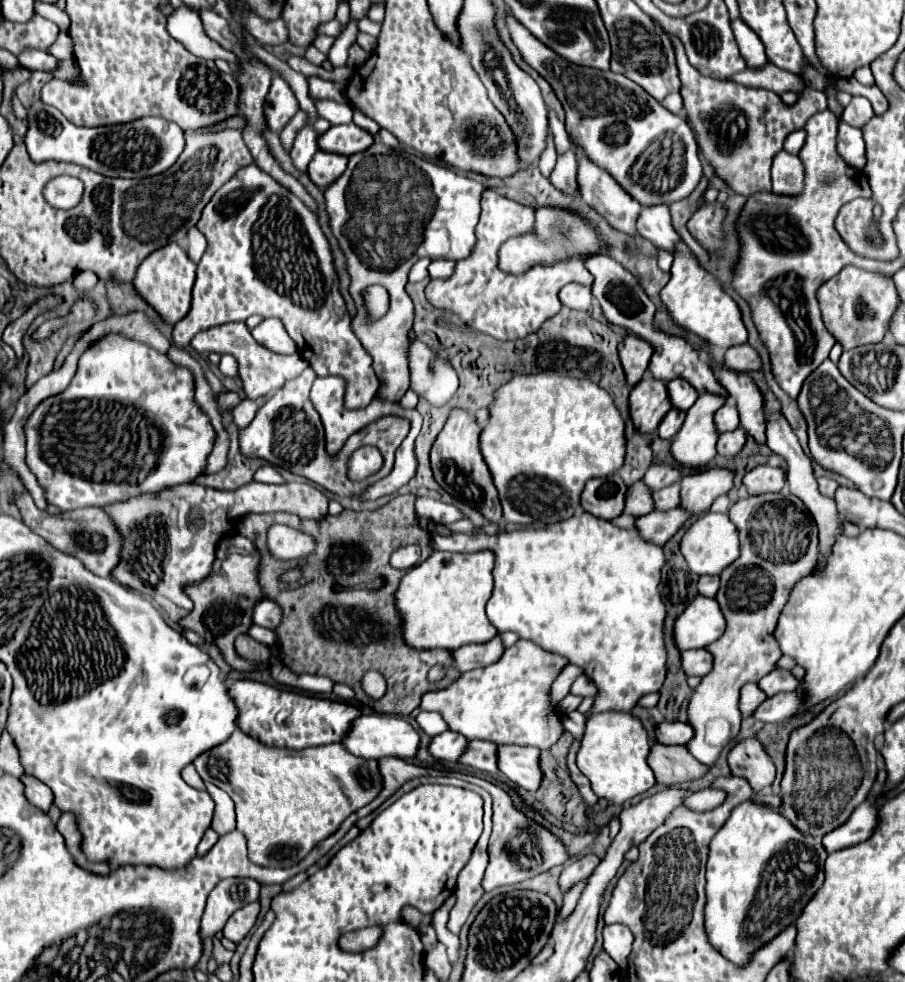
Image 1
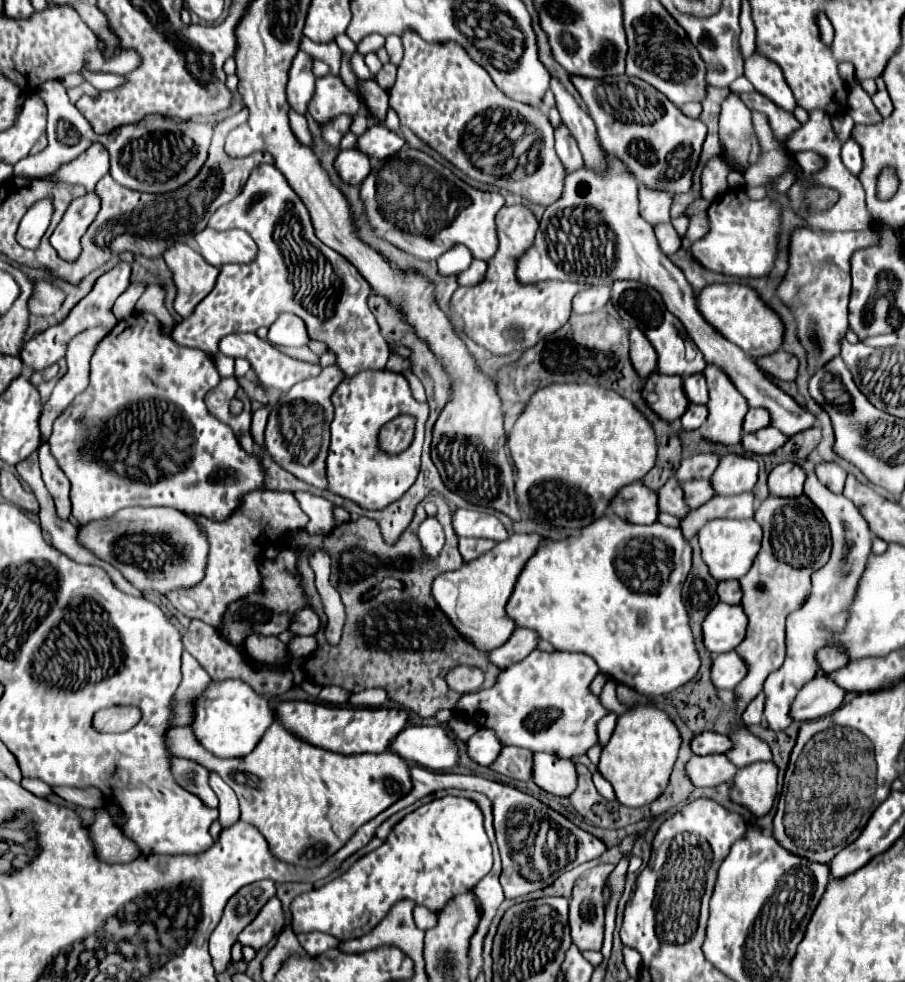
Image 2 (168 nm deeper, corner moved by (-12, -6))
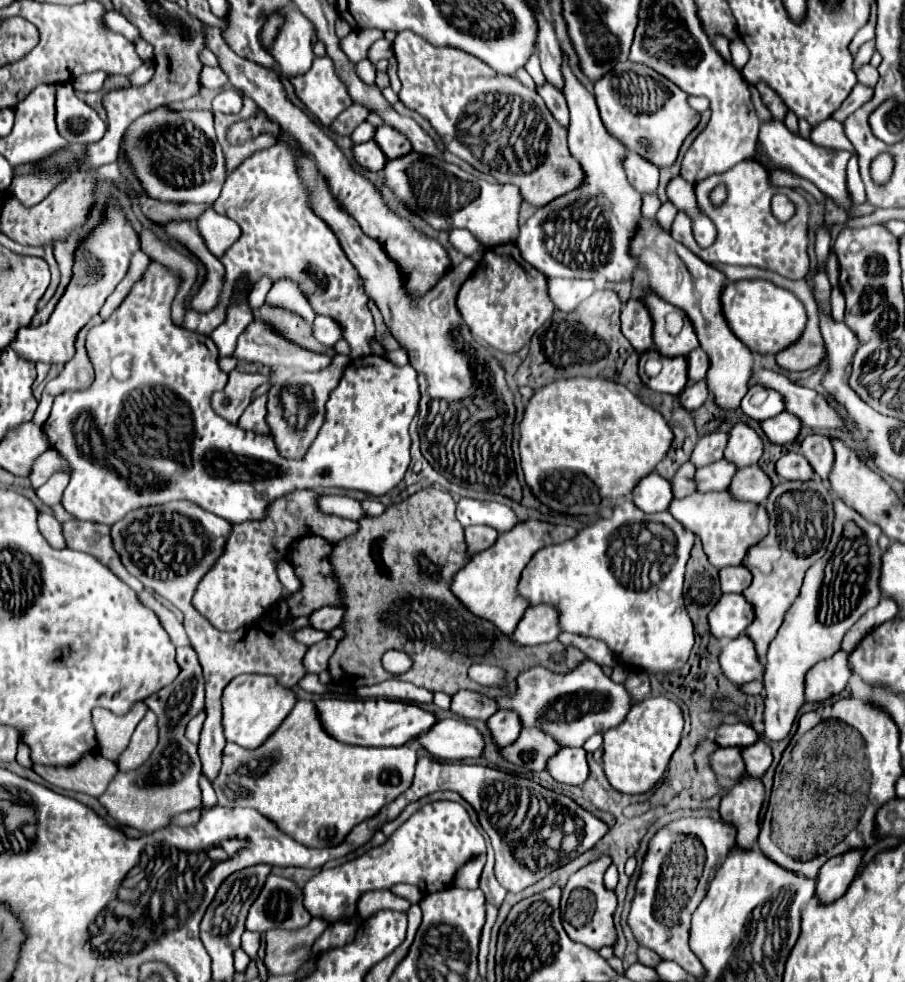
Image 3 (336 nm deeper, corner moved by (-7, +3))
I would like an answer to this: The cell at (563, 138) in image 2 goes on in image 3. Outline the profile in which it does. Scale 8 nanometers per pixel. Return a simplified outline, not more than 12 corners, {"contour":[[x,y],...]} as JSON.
{"contour":[[549,82],[537,90],[553,118],[567,130],[565,96]]}

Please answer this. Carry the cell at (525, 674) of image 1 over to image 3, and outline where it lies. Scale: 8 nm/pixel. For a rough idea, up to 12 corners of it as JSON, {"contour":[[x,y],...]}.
{"contour":[[543,666],[497,698],[523,728],[579,748],[623,722],[631,698],[601,666]]}

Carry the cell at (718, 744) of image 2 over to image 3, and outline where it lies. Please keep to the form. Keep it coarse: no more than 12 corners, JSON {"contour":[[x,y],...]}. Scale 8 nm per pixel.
{"contour":[[745,722],[721,724],[719,746],[751,746],[759,736]]}

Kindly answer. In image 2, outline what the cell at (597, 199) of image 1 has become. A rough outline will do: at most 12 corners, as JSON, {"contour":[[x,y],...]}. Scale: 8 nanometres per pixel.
{"contour":[[556,77],[556,109],[578,141],[584,163],[600,169],[604,153],[592,117]]}

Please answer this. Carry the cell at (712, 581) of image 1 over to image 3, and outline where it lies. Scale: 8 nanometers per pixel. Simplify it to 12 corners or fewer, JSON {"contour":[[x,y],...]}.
{"contour":[[743,566],[721,568],[721,590],[743,592],[751,572]]}

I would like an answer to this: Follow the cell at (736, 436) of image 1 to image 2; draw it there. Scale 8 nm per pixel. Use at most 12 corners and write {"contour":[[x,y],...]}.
{"contour":[[776,427],[742,437],[752,453],[774,453],[788,437]]}

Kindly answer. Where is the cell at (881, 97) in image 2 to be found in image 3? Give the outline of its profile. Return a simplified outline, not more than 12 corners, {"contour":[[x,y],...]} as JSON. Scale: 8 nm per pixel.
{"contour":[[857,84],[833,114],[843,122],[873,98],[873,88]]}

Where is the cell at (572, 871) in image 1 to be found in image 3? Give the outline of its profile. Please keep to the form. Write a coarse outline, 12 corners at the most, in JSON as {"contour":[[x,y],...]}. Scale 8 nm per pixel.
{"contour":[[611,858],[579,868],[563,888],[563,928],[593,950],[617,940]]}

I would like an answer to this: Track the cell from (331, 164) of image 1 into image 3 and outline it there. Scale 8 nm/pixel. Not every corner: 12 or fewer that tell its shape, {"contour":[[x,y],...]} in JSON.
{"contour":[[373,140],[355,144],[353,158],[361,168],[379,172],[387,162]]}

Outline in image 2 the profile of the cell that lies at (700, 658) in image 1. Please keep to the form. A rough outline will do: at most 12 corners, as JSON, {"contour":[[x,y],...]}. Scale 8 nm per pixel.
{"contour":[[728,651],[712,663],[718,689],[734,689],[746,675],[738,653]]}

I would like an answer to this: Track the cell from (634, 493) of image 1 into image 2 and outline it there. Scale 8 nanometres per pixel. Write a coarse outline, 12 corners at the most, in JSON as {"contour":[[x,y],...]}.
{"contour":[[670,477],[658,489],[660,513],[684,517],[690,507],[684,501],[682,483]]}

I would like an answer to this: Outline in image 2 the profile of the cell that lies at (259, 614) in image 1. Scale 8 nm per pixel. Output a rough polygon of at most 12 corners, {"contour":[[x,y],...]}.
{"contour":[[300,609],[290,631],[316,635],[320,617],[310,609]]}

